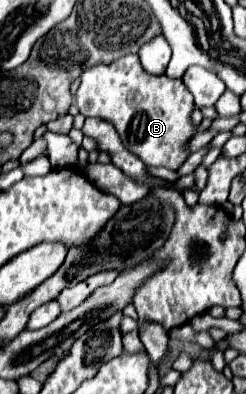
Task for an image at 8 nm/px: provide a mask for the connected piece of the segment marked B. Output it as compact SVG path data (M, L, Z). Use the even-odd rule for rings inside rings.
M123 56L117 62L111 64L97 64L93 68L87 68L81 74L81 84L75 92L75 106L85 118L101 118L115 126L119 132L119 138L123 146L133 152L145 166L165 166L173 172L179 170L179 166L189 158L189 140L195 136L197 128L191 122L191 112L195 110L193 96L183 88L181 80L171 80L165 74L163 76L151 76L143 70L139 56Z

